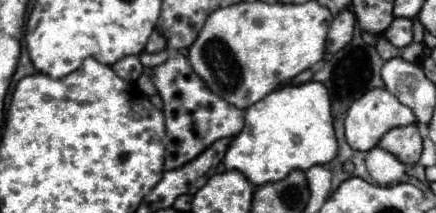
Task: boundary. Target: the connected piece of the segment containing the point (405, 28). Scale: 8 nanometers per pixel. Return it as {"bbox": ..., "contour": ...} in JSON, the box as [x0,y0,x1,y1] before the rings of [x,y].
{"bbox":[385,18,413,48],"contour":[[[395,18],[393,24],[385,30],[385,38],[397,46],[397,48],[405,48],[411,40],[413,40],[413,20],[409,18]]]}

